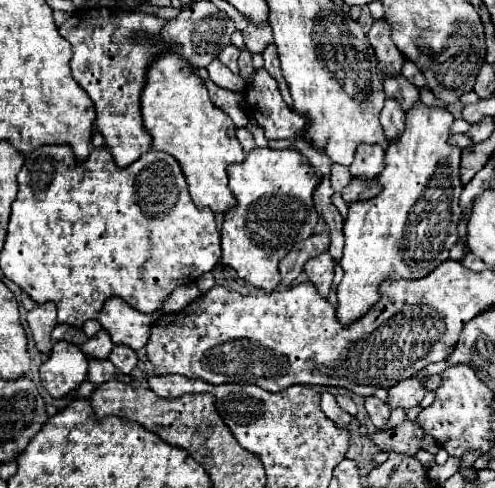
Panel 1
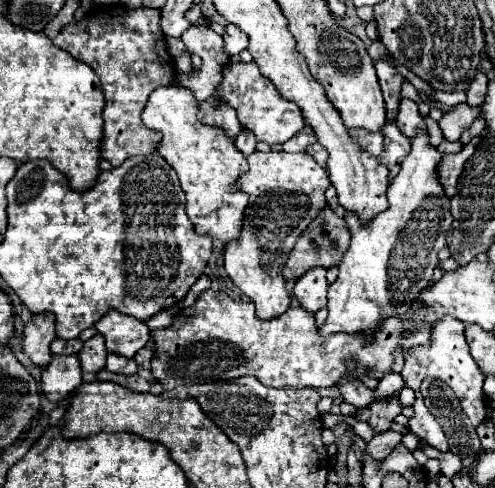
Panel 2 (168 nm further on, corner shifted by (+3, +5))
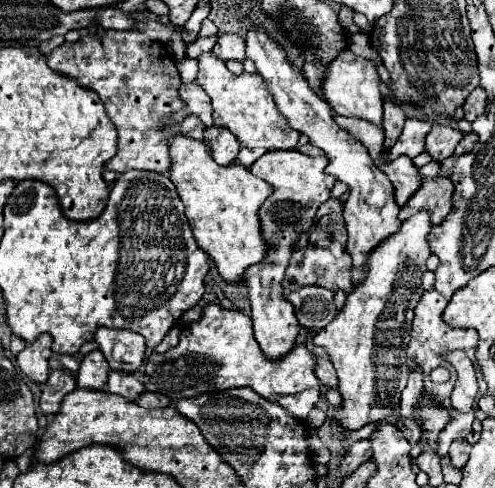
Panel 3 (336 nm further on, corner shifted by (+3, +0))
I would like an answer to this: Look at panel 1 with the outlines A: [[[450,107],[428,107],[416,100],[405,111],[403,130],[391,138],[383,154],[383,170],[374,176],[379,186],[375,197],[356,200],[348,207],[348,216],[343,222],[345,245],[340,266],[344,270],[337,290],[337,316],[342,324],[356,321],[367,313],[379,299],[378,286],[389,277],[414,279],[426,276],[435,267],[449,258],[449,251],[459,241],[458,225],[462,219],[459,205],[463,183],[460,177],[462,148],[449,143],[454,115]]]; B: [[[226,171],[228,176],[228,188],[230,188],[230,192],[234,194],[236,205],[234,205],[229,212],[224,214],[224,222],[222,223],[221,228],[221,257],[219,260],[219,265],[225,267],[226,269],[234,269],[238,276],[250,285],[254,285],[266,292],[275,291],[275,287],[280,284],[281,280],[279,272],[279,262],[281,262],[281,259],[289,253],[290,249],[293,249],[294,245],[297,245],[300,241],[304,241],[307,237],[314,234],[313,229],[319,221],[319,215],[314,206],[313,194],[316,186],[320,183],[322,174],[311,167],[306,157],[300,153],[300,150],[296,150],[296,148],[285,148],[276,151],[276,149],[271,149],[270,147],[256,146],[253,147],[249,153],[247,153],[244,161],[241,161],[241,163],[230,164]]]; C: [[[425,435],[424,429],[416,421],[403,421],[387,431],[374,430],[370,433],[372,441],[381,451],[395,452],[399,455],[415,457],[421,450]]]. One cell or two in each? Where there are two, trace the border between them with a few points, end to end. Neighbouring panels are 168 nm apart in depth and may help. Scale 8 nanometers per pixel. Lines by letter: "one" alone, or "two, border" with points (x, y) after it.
A: one
B: one
C: one

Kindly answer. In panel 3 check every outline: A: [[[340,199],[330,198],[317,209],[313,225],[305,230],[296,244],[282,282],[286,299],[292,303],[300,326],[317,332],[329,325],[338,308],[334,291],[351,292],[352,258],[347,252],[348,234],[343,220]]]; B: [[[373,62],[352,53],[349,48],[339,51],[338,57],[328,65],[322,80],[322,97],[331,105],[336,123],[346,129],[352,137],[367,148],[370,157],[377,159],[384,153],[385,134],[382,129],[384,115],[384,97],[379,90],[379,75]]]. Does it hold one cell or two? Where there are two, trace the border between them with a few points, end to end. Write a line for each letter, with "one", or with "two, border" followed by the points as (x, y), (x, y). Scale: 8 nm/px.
A: two, border (333, 291), (319, 284), (305, 284), (285, 293)
B: two, border (334, 114), (363, 118), (368, 122), (381, 126)

